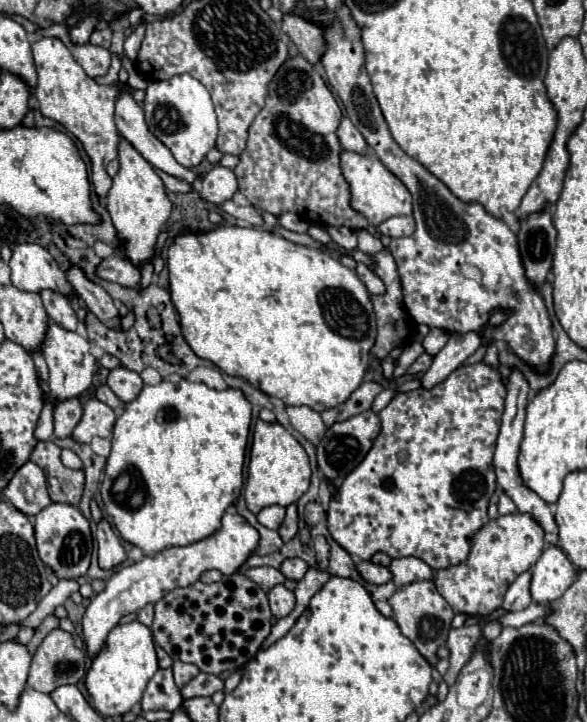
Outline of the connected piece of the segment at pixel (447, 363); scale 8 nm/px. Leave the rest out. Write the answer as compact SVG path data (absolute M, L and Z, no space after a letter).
M475 332L451 334L449 342L443 346L443 350L435 356L431 368L425 372L425 376L421 380L423 386L433 388L441 380L445 380L455 368L459 368L459 364L463 360L467 360L481 346L481 342L483 342L483 338Z

